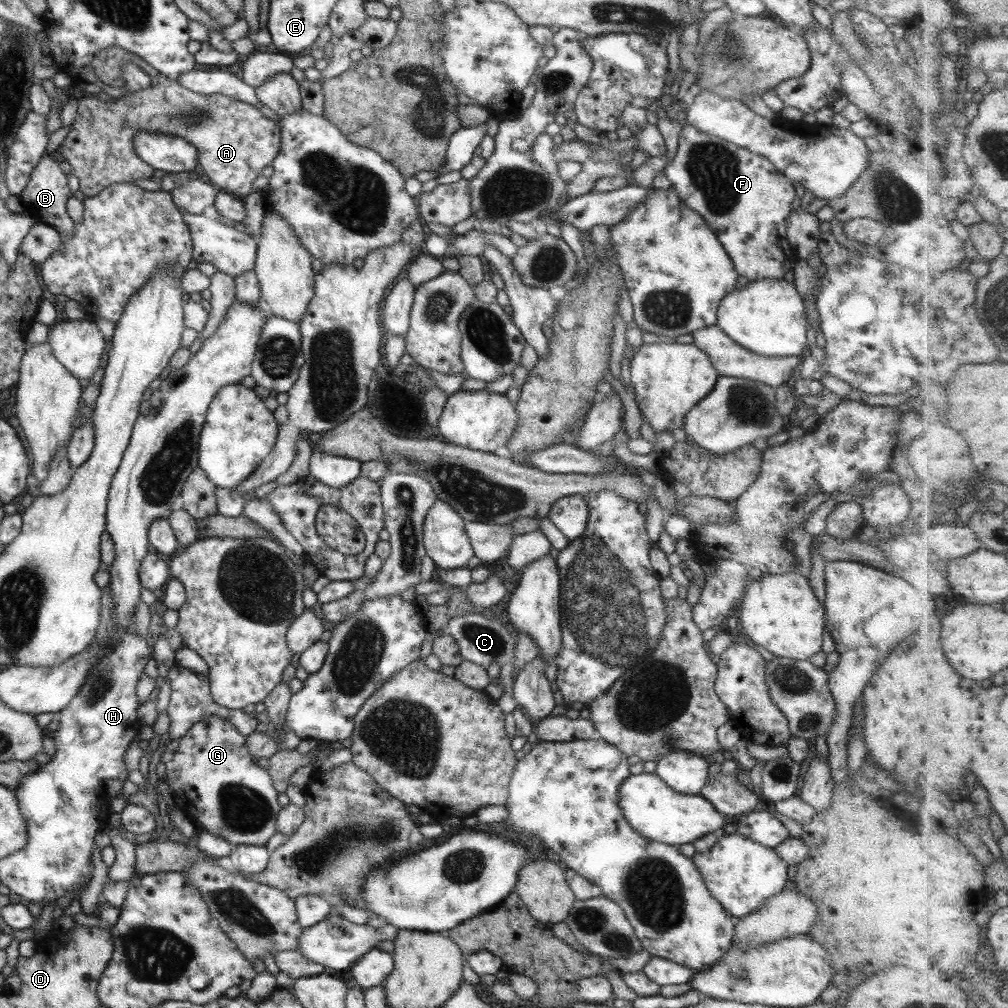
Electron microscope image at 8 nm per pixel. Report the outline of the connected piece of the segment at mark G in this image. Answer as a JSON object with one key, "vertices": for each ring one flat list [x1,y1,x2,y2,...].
{"vertices":[[209,716,195,722,180,739,165,740,157,759,164,764,164,779,171,788,174,804,197,828,225,838,232,845,264,846,276,832,276,816,281,806,277,803,277,791,271,785,269,773,255,765,245,740,246,737,242,737,229,722,217,716]]}

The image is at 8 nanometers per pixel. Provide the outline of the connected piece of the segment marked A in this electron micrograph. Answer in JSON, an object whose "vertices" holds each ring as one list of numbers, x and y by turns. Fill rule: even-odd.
{"vertices":[[147,68,150,83,143,90,107,102,102,97,78,100,75,121,61,144,64,162,71,167,72,175,79,181,79,192,92,197,105,187,121,182,133,183,152,178,154,170,145,165,133,151,133,138,138,131,172,135,183,138,197,150,197,163,207,180,217,189,231,195,246,196,251,183,261,176,263,168,270,166,280,150,280,129,274,121,268,120,253,106,238,102,223,94,204,96,183,88,176,80,169,80,152,68]]}

